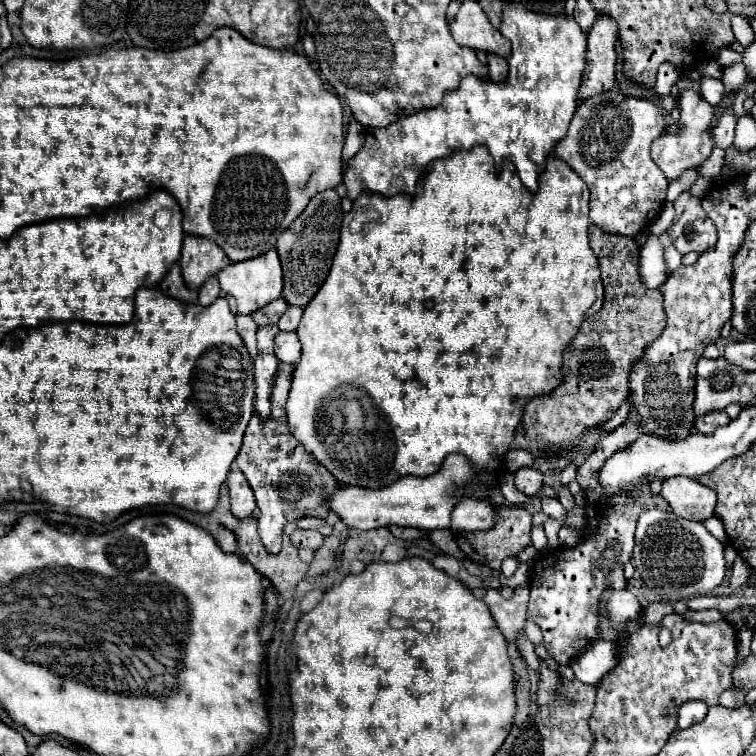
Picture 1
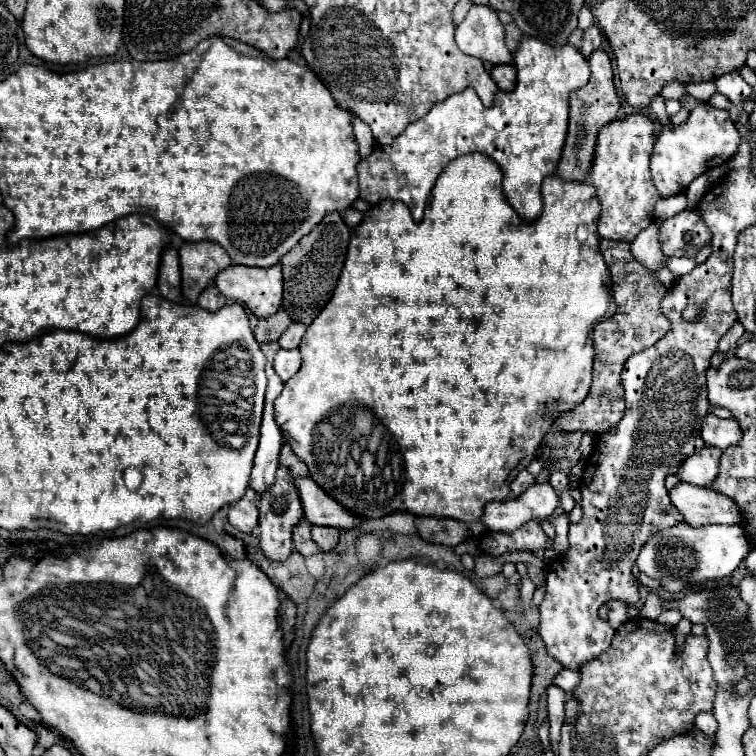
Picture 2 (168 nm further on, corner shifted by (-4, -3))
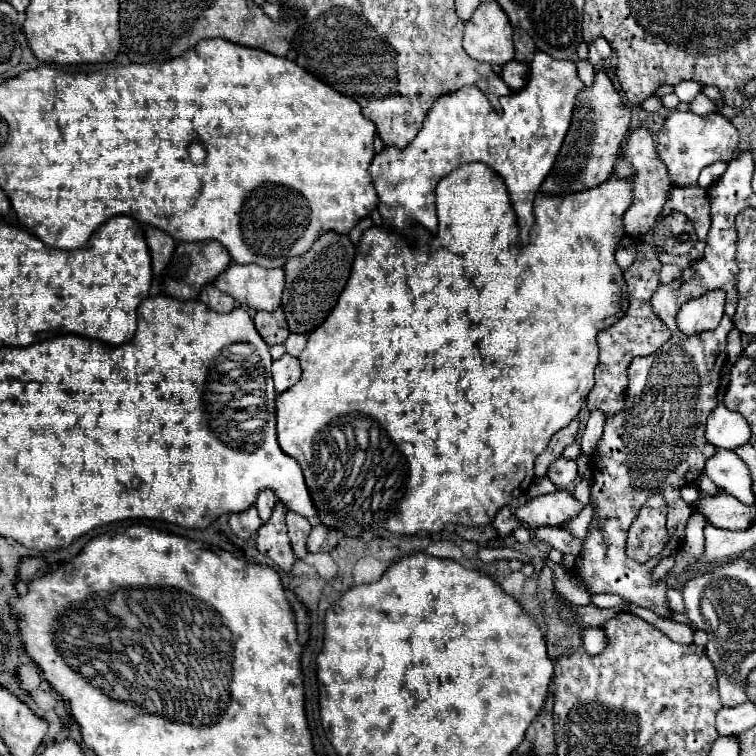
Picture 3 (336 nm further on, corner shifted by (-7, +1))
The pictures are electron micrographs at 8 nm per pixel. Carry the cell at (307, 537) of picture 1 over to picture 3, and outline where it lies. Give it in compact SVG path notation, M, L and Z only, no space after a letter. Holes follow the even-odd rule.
M289 512L287 514L287 528L289 528L289 538L291 538L291 546L297 558L305 558L307 556L307 538L311 532L311 524L305 516Z

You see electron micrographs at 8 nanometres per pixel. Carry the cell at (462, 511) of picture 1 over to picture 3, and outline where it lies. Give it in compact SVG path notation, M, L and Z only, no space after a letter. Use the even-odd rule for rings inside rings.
M557 490L517 506L515 516L533 528L563 526L569 518L579 514L581 508L583 506L567 490Z

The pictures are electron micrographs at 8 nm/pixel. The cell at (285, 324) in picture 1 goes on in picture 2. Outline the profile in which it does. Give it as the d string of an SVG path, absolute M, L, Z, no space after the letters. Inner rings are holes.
M290 324L290 328L288 328L288 330L280 336L280 340L278 340L280 348L286 348L286 350L298 348L304 332L306 332L306 326L304 326L304 324Z

